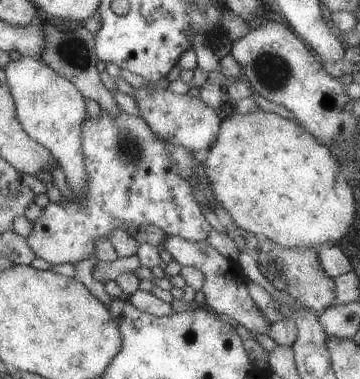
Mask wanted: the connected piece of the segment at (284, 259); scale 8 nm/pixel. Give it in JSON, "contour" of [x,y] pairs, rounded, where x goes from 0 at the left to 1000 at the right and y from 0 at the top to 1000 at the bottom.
{"contour":[[[753,633],[722,644],[717,665],[703,678],[722,723],[756,749],[756,755],[828,792],[853,815],[900,818],[922,805],[928,792],[928,741],[889,707],[883,691],[883,654],[811,652],[789,654]]]}

